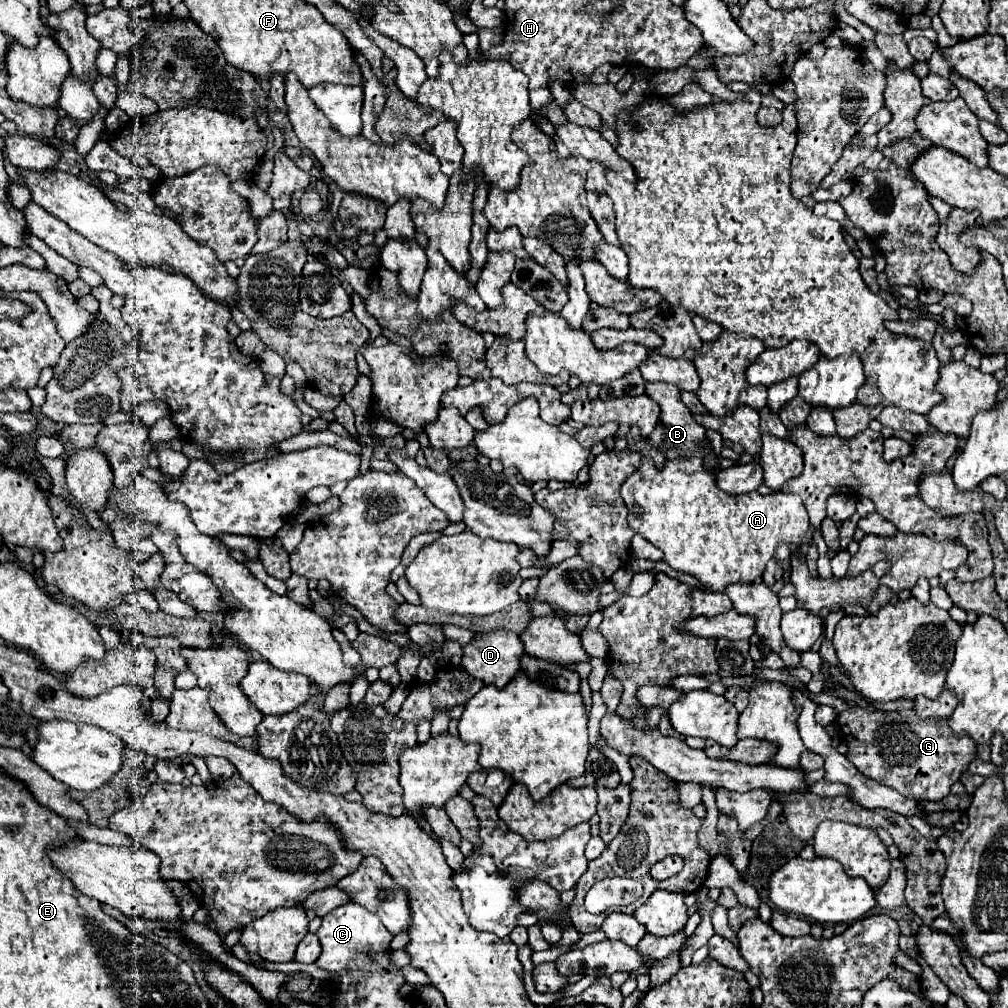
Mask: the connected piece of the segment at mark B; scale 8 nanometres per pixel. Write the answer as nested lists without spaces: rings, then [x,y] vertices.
[[[651,382],[651,384],[645,386],[645,394],[651,396],[651,398],[661,406],[659,422],[657,422],[653,434],[649,436],[651,444],[655,444],[655,446],[665,454],[665,458],[693,456],[693,454],[697,452],[699,442],[701,442],[701,440],[707,440],[707,436],[705,436],[705,428],[693,420],[693,414],[691,414],[689,408],[681,402],[681,392],[679,392],[679,388],[675,388],[675,384],[667,384],[667,382]]]

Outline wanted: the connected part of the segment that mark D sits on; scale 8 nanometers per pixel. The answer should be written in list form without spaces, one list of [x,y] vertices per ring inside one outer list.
[[[491,630],[485,634],[475,634],[473,640],[463,646],[461,666],[467,674],[481,680],[483,684],[493,684],[493,686],[503,688],[519,672],[521,656],[523,656],[523,644],[515,632]]]

